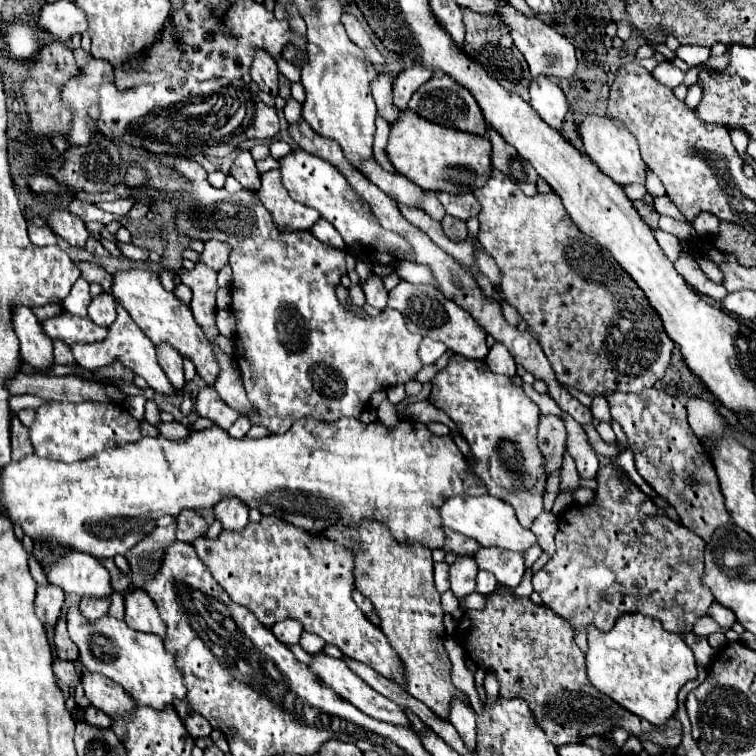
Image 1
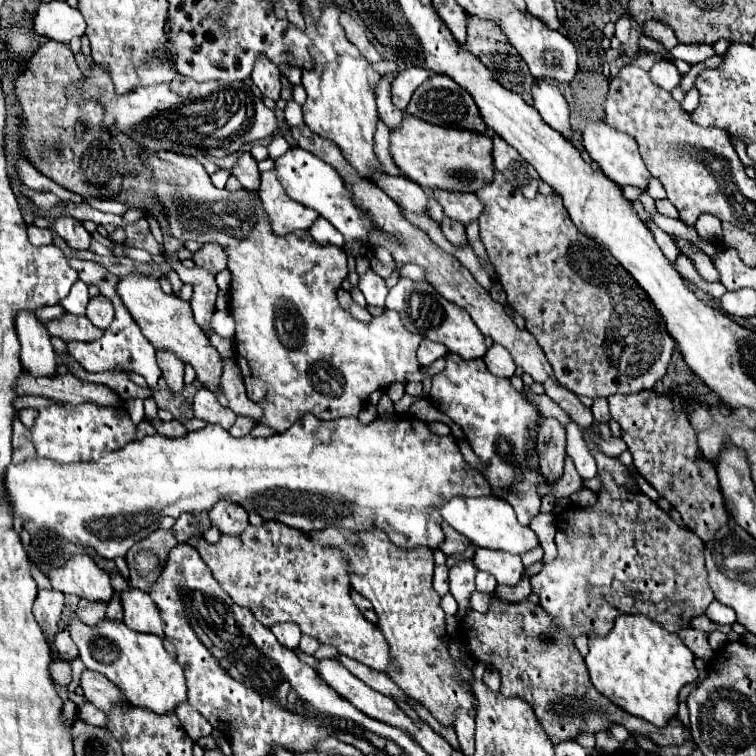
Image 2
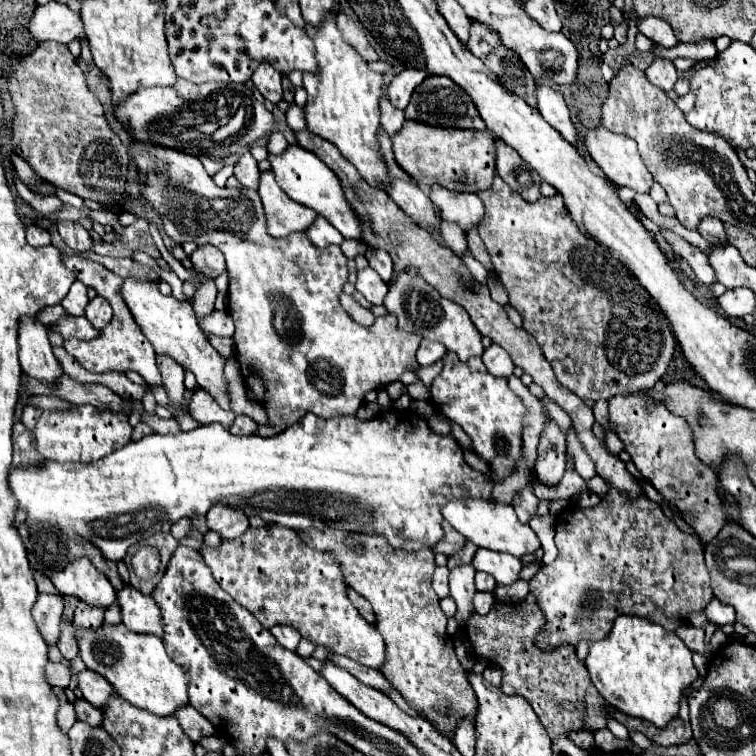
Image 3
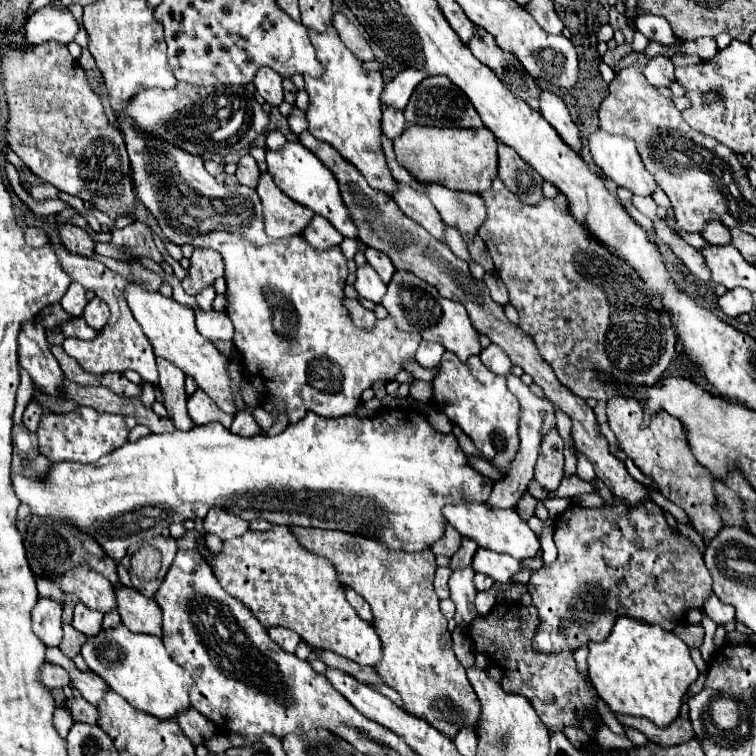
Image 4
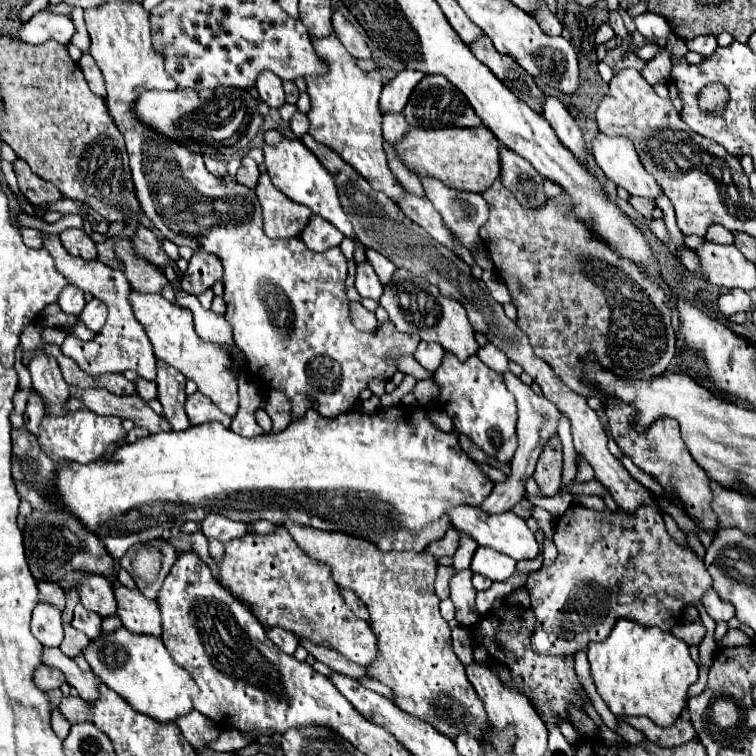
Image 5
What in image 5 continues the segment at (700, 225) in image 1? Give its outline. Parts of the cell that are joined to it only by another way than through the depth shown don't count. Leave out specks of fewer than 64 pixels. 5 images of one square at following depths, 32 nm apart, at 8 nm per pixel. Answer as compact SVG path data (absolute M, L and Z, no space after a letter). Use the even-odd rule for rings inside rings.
M712 224L712 226L708 226L704 238L706 238L708 242L714 242L714 244L732 244L732 242L734 242L732 232L726 230L726 228L720 226L720 224Z

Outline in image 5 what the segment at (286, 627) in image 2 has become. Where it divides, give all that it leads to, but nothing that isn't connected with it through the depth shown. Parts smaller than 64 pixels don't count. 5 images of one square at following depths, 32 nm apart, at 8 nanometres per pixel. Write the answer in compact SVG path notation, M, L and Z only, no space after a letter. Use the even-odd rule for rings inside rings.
M270 628L268 632L268 638L286 654L294 654L294 650L298 648L298 636L292 634L290 630L284 630L284 628Z

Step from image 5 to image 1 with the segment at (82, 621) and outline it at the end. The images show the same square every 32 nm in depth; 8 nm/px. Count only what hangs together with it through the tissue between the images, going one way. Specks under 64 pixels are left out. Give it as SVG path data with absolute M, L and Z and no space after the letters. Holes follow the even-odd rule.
M84 596L80 600L80 610L84 612L84 616L88 620L98 620L100 616L108 614L108 608L110 608L110 596L104 596L104 598L90 598L90 596Z

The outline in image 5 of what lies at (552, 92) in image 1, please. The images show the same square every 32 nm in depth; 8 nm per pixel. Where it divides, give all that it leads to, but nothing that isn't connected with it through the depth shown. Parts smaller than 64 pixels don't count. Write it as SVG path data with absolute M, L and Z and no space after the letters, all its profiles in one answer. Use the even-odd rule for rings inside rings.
M544 96L542 114L544 114L544 118L550 122L550 126L554 128L558 140L560 140L566 148L570 148L572 154L578 156L582 164L586 164L584 138L582 138L582 132L580 132L578 124L576 124L574 118L570 116L568 108L566 108L556 96Z

